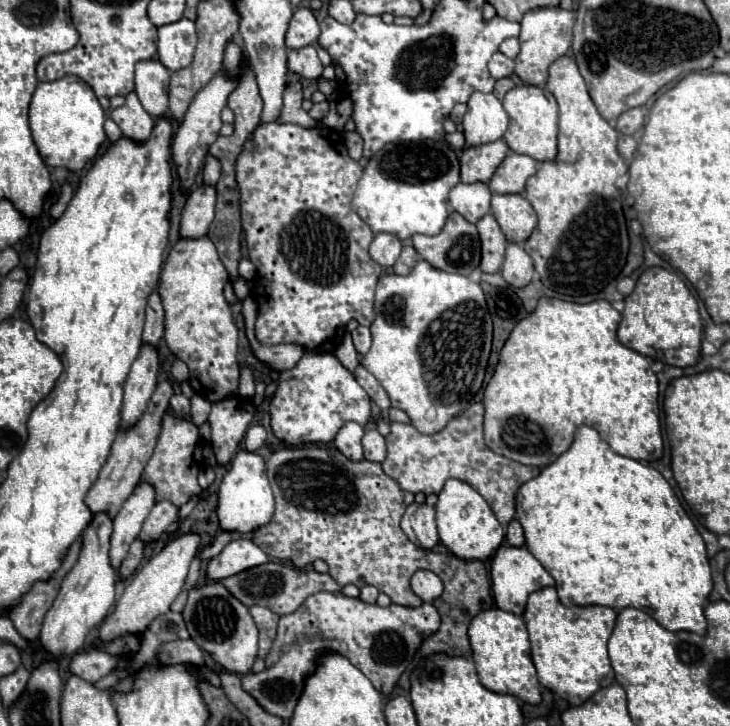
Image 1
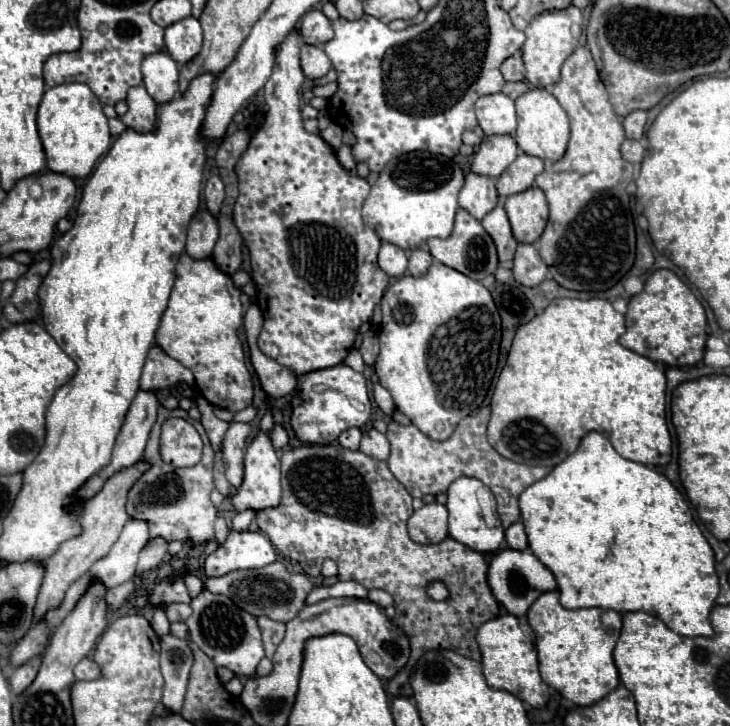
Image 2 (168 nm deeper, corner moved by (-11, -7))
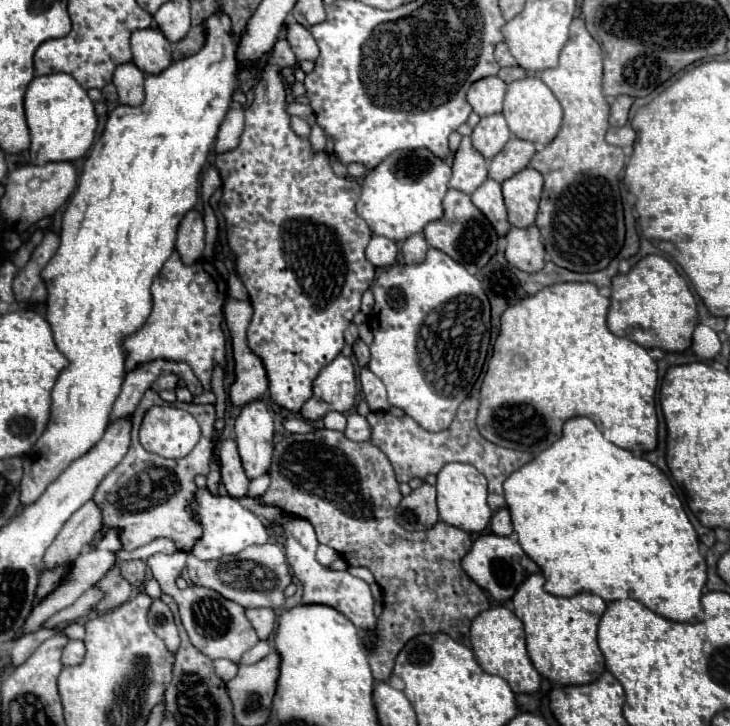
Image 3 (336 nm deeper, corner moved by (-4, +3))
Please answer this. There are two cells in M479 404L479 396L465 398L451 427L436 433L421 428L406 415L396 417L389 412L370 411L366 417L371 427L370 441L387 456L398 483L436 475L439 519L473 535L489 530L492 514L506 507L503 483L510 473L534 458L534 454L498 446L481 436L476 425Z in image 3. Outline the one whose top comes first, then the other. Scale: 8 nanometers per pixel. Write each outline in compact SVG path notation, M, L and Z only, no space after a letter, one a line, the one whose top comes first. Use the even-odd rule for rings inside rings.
M479 396L465 398L451 427L436 433L421 428L410 416L396 417L389 412L370 411L366 417L371 427L370 441L387 456L398 483L408 483L414 478L424 480L429 474L437 475L439 470L450 462L464 462L475 466L488 482L487 504L495 513L499 508L506 507L503 483L510 473L533 460L534 454L498 446L481 436L476 425L479 404Z
M450 462L439 470L436 477L436 503L439 519L473 535L489 530L490 520L494 513L487 504L488 482L485 476L471 464Z

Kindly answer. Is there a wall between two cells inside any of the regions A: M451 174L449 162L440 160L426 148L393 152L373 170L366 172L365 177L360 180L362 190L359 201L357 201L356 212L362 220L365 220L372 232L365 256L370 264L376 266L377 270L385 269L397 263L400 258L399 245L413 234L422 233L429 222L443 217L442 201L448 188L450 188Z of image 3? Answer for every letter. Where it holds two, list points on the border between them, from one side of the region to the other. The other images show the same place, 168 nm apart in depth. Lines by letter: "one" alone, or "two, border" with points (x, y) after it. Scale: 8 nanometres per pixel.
A: two, border (372, 235), (382, 235), (399, 244)

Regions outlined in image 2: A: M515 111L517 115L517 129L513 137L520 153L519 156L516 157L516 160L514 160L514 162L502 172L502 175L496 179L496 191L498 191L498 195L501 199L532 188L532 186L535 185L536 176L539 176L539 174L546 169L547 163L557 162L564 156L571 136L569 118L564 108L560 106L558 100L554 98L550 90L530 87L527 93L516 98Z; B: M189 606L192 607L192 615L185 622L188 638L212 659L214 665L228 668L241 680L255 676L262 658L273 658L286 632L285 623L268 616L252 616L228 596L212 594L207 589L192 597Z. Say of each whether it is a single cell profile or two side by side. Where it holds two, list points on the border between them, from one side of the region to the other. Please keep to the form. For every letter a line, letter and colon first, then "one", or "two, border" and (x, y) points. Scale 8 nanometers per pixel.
A: two, border (520, 152), (539, 157), (546, 163)
B: two, border (257, 617), (257, 626), (261, 633), (265, 656)

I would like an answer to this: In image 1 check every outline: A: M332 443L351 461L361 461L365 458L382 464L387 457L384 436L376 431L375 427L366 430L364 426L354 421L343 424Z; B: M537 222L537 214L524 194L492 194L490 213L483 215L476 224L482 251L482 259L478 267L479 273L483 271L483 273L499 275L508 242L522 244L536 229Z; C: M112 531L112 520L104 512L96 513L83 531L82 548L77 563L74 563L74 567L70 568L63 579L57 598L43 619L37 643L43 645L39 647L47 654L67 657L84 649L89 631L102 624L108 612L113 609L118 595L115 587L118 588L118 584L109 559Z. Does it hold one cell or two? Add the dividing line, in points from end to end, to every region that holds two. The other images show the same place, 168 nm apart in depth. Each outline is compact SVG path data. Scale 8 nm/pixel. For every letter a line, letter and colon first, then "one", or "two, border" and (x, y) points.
A: two, border (365, 429), (360, 438), (362, 455), (364, 457)
B: two, border (490, 211), (498, 226), (508, 241)
C: one

